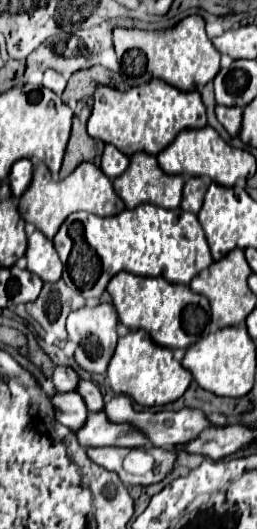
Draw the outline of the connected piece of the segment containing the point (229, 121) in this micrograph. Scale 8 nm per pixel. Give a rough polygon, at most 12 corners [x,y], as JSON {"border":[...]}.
{"border":[[217,105],[219,123],[237,135],[241,127],[239,107]]}

